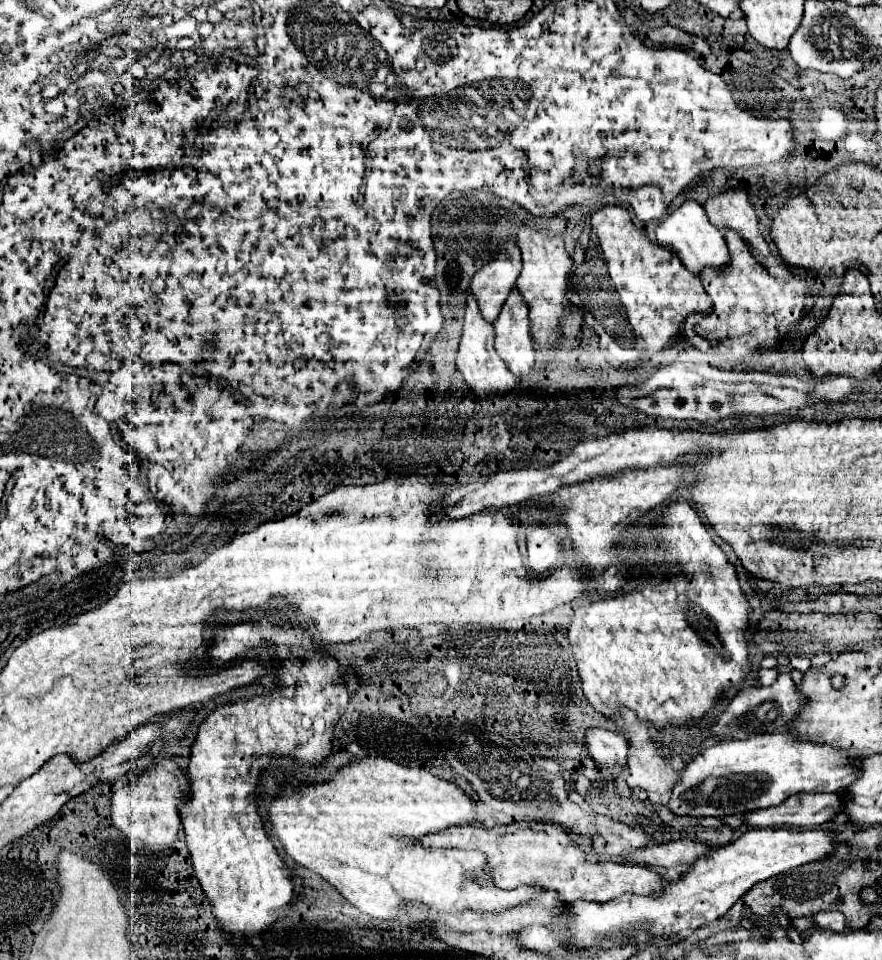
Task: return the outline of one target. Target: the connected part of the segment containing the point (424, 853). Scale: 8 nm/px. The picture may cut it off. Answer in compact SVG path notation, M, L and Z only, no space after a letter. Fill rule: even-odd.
M360 759L360 761L350 761L346 767L338 769L336 777L328 783L322 783L322 785L312 785L308 787L306 791L300 791L300 793L294 793L294 791L284 791L282 797L274 799L270 803L270 821L272 821L272 829L278 837L278 841L282 843L282 847L286 849L286 853L300 865L316 871L320 877L324 877L328 883L332 883L340 895L344 895L354 907L358 907L362 913L374 917L374 919L382 919L382 921L394 921L396 915L398 915L398 907L400 905L406 905L406 903L424 903L428 907L434 907L436 911L440 913L462 913L464 909L472 909L472 911L478 911L478 913L484 913L484 915L498 915L514 905L518 905L520 901L530 901L534 899L536 895L544 893L546 889L542 887L536 887L536 885L520 885L512 891L504 891L504 889L498 889L494 883L492 883L492 877L490 877L490 871L488 871L488 863L486 863L486 855L480 853L480 851L458 851L458 849L444 849L444 851L428 851L424 849L422 845L418 845L418 839L428 835L428 833L436 833L436 831L442 831L442 829L448 829L448 827L456 827L456 825L468 825L476 819L476 809L474 809L474 801L468 793L464 793L460 787L456 787L452 781L448 779L442 779L442 777L436 777L432 775L430 771L425 770L422 766L418 767L404 767L404 765L398 765L390 759Z

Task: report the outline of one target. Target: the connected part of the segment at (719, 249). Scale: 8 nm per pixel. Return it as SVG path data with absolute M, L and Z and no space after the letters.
M694 199L684 201L674 213L670 213L664 221L660 221L656 229L656 237L658 237L658 245L672 251L684 263L684 267L688 267L694 275L700 275L704 267L722 269L730 263L728 247L722 233L710 223L708 215L704 215L704 207Z

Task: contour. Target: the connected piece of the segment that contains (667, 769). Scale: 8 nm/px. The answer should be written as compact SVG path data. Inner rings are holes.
M624 709L622 717L626 719L626 729L628 729L628 735L630 735L630 777L626 779L626 783L630 787L640 787L648 793L648 799L652 803L660 803L660 805L666 805L670 795L672 795L672 789L680 777L680 771L684 769L684 759L682 757L670 757L670 759L664 759L658 755L656 751L656 745L650 741L650 735L648 735L648 725L642 723L632 711Z

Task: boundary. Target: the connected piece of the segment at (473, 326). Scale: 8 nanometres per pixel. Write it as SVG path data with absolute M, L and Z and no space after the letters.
M468 295L468 307L466 307L466 319L464 319L464 333L460 339L458 349L458 371L462 373L468 387L476 393L480 399L490 399L496 395L504 395L514 391L516 377L508 371L508 367L498 359L494 351L494 325L486 323L478 311L478 303L474 295Z

